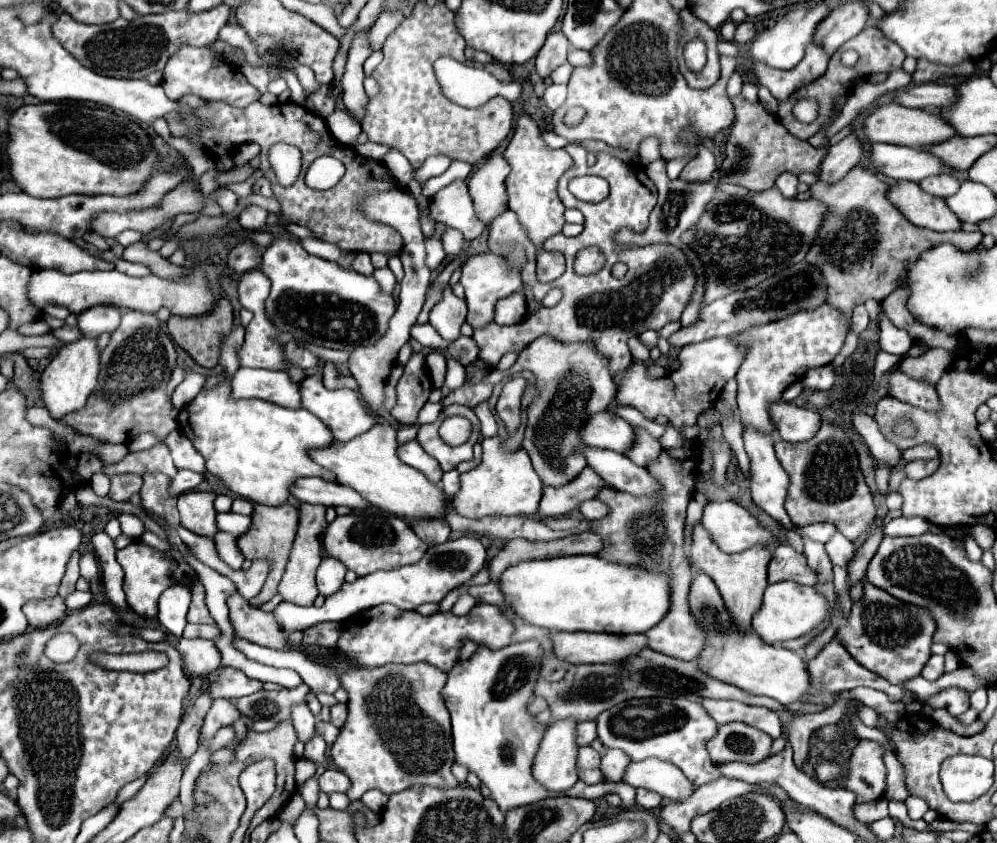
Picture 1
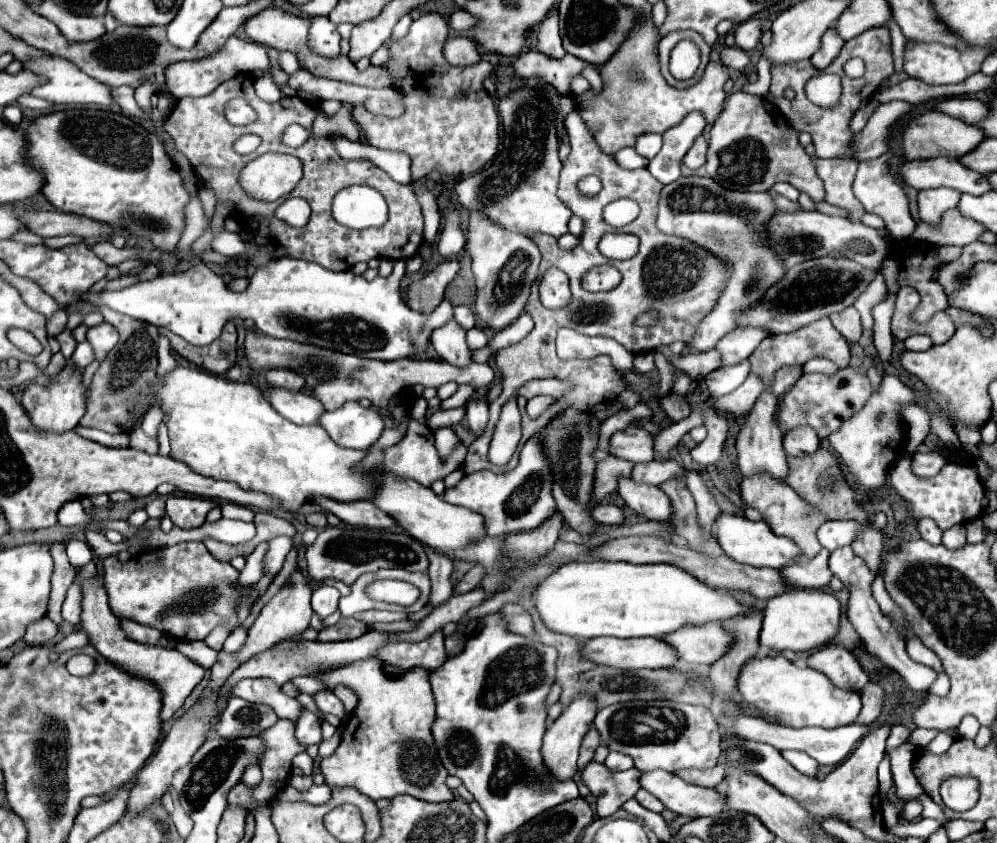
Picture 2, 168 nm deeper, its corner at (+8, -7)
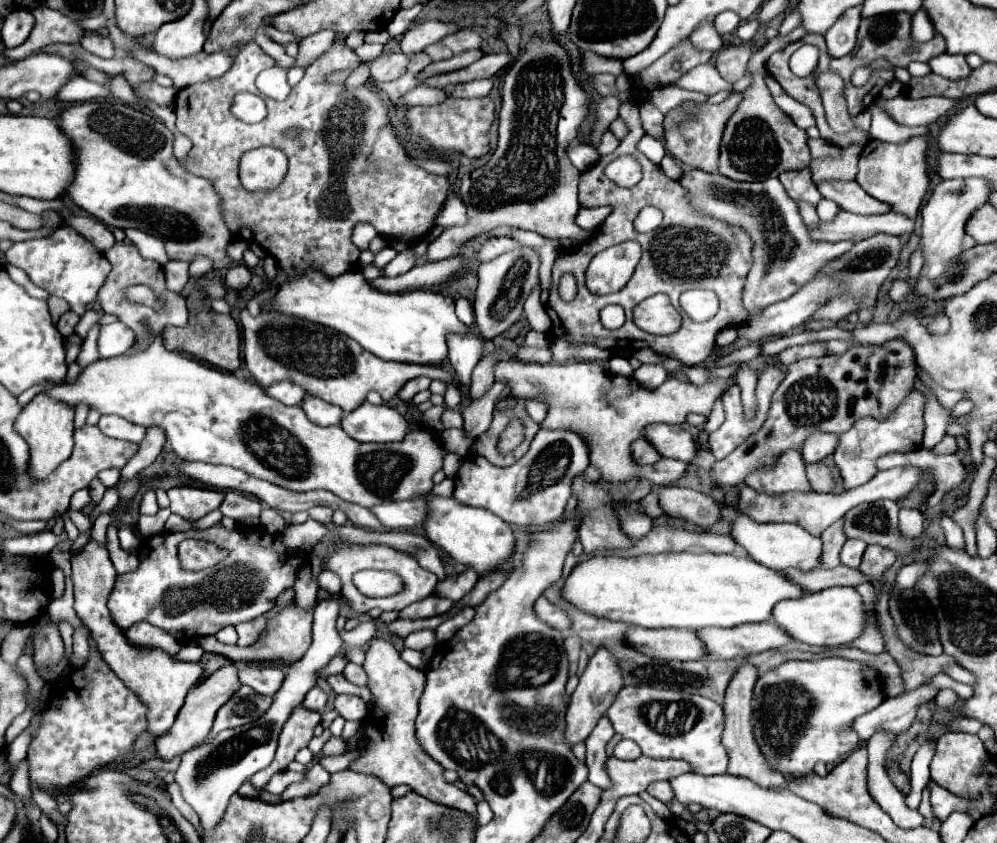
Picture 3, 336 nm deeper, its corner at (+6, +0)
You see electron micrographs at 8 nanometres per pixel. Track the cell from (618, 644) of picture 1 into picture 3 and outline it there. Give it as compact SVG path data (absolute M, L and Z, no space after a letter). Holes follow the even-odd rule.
M628 628L626 638L630 638L630 646L634 646L634 650L642 650L642 654L650 654L650 658L698 660L706 656L706 650L694 630Z

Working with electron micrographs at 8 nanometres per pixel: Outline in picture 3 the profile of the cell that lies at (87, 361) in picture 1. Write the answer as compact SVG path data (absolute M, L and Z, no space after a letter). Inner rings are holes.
M36 394L30 404L24 406L22 414L16 420L16 430L30 444L30 474L34 478L44 478L50 474L62 460L66 460L72 452L72 432L74 432L74 408L66 406L66 402L54 402L54 398L46 398L44 394Z

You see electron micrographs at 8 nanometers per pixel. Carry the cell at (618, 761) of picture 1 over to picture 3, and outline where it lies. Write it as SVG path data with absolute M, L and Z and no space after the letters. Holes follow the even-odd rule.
M620 740L620 742L616 744L616 748L614 748L614 756L620 758L620 760L634 760L634 758L638 758L640 754L642 754L642 752L640 752L638 744L632 742L632 740Z

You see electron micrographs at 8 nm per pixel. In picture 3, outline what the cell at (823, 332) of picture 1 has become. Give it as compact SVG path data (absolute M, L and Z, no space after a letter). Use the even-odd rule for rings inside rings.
M786 450L786 454L782 454L774 466L766 466L766 470L754 470L754 474L746 476L744 484L766 494L810 490L804 460L798 450Z

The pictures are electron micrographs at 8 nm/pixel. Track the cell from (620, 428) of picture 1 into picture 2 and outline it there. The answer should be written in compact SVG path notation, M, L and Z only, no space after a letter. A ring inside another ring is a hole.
M628 425L626 429L610 437L610 453L632 463L648 463L652 459L658 459L654 451L654 435L636 425Z

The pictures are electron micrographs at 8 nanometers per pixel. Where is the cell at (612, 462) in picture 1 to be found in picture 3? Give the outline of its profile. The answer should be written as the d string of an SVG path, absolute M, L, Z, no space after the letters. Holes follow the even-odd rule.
M664 486L658 488L656 494L664 514L670 518L680 518L684 522L694 522L700 528L708 528L720 516L720 504L696 490Z

